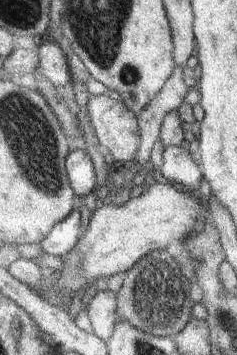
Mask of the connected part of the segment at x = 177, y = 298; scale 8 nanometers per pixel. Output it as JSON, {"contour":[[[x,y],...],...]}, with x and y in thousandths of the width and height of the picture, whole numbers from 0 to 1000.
{"contour":[[[705,704],[650,707],[612,721],[532,763],[515,783],[523,797],[489,825],[494,907],[519,904],[616,941],[734,952],[819,896],[823,856],[802,834],[810,800],[776,777],[759,741]]]}

